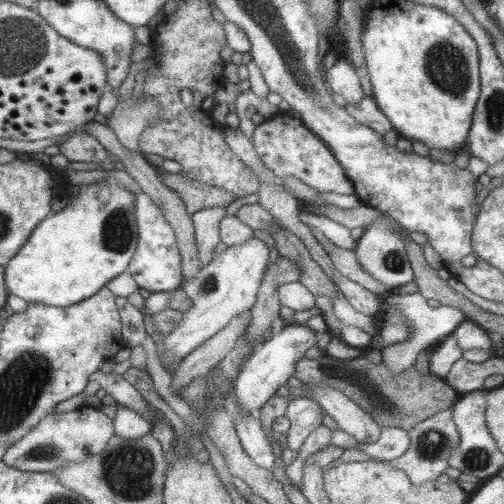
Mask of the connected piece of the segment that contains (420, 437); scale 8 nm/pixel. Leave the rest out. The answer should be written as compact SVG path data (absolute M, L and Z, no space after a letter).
M448 408L415 424L407 431L411 440L408 450L402 456L389 460L388 466L403 470L414 486L422 486L437 479L449 467L449 456L459 445L460 435L452 415L451 408Z

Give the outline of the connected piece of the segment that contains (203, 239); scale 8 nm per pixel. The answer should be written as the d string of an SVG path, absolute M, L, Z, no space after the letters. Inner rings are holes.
M225 207L203 208L191 214L199 257L203 266L214 258L213 250L221 241L219 224L226 215Z

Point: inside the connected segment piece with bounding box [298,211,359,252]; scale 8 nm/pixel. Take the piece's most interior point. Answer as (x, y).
(340, 235)

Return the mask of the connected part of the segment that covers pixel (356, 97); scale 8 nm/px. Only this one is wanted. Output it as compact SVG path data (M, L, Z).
M345 55L341 56L331 68L324 73L324 81L330 84L334 93L342 95L348 103L357 103L364 98L357 70Z

